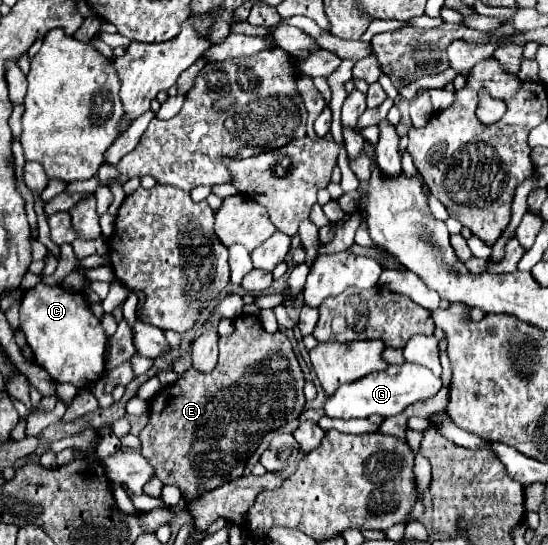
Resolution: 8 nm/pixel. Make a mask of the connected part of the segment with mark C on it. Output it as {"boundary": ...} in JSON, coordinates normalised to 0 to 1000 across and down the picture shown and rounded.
{"boundary":[[[68,519],[60,530],[49,530],[38,549],[35,563],[35,600],[49,618],[49,629],[60,640],[60,659],[68,670],[75,670],[97,699],[104,703],[133,703],[137,710],[151,714],[162,710],[170,699],[177,699],[188,681],[192,681],[192,640],[195,640],[195,622],[188,611],[188,600],[181,585],[166,574],[162,552],[151,538],[130,538],[119,534],[111,523],[82,523]]]}

